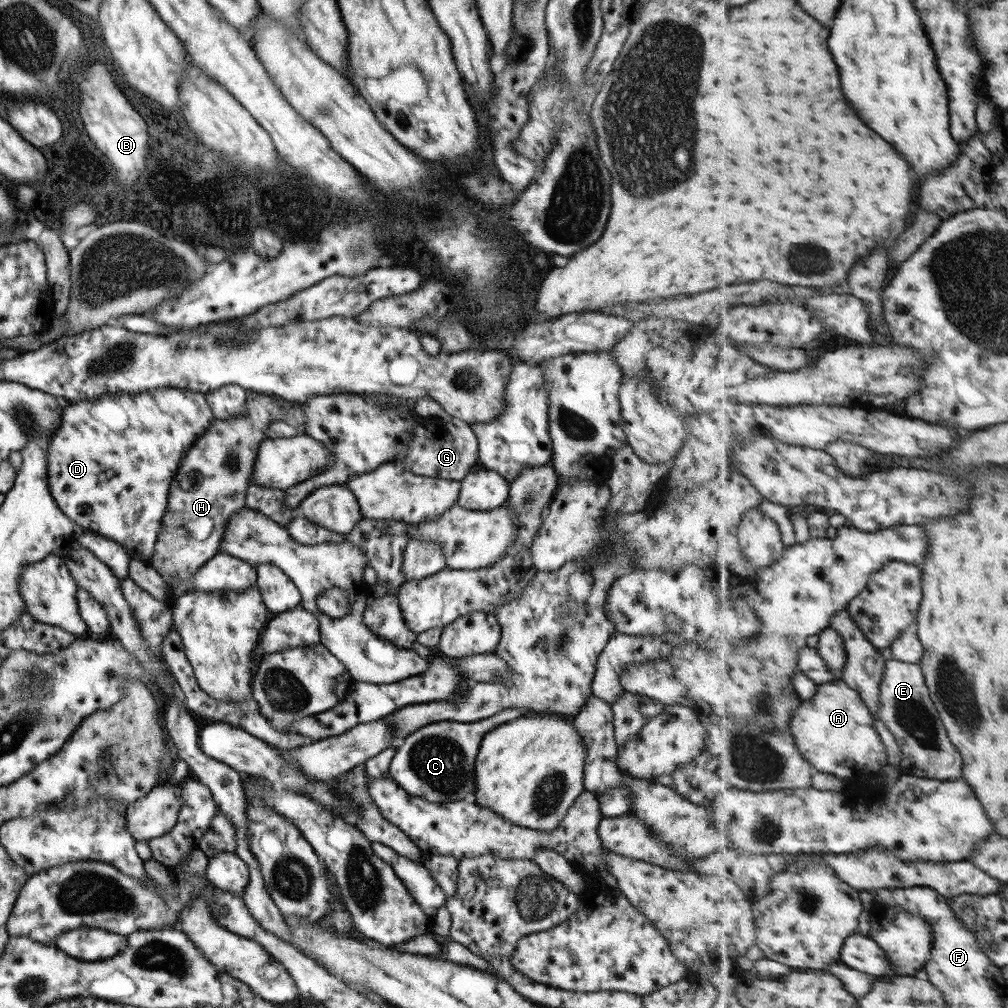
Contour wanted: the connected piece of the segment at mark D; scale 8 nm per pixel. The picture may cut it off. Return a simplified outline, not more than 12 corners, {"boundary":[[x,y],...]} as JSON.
{"boundary":[[172,387],[70,403],[48,479],[76,524],[149,562],[214,420]]}

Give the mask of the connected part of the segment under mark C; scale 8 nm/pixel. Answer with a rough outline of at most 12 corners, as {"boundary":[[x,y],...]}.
{"boundary":[[494,716],[440,721],[396,748],[389,777],[428,802],[474,803]]}

